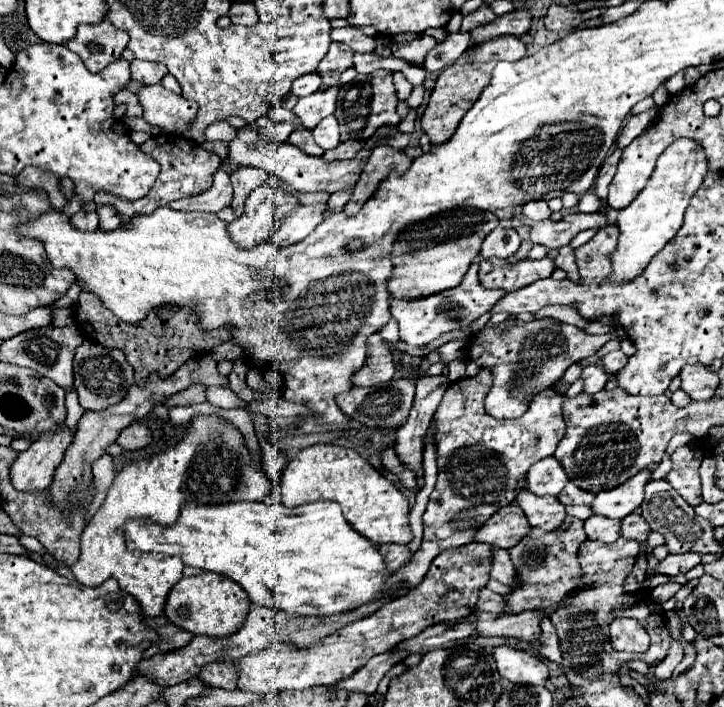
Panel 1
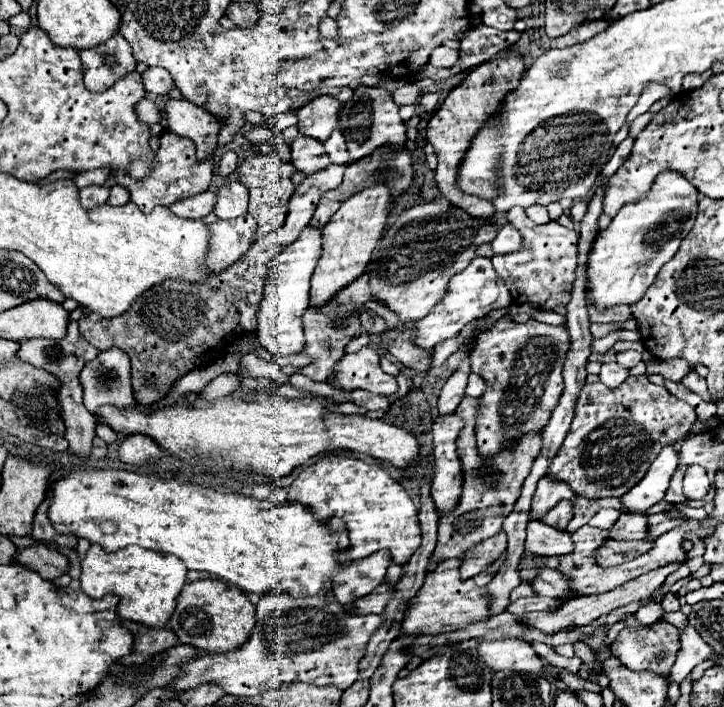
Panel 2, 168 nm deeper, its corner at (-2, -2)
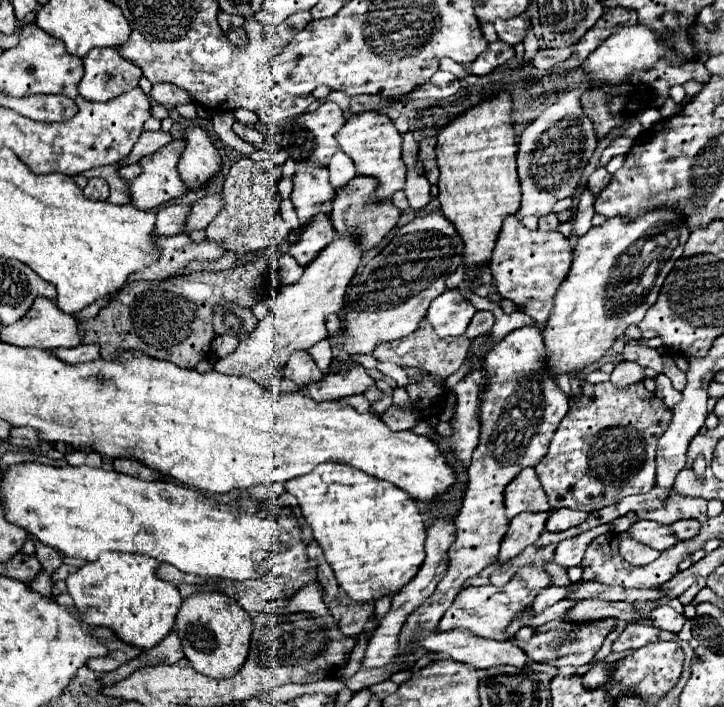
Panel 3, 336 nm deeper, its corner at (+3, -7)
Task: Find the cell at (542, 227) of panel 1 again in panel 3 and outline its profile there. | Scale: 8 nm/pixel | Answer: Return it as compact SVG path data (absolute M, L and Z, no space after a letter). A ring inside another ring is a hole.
M508 216L498 236L490 270L500 296L512 300L518 306L518 310L528 314L536 324L544 326L554 304L554 294L558 286L564 282L570 264L572 246L568 238L564 238L560 232L528 230L520 224L516 216Z

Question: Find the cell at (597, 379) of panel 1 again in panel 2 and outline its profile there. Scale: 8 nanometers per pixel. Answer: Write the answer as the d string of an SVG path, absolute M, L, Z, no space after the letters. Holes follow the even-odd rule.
M603 363L601 367L601 373L599 373L599 381L605 383L607 387L619 387L625 379L627 379L627 371L625 367L617 365L617 363Z

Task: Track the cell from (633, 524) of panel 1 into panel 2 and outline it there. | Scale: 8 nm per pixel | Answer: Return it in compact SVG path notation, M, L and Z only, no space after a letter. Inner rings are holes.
M649 515L649 541L655 541L659 535L663 535L665 531L677 527L681 523L681 519L675 517L667 517L667 515Z

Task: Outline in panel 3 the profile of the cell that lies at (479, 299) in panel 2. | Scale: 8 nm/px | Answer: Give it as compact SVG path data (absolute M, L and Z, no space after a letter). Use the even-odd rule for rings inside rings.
M446 290L432 300L426 318L438 332L438 336L460 336L466 332L476 308L458 292Z

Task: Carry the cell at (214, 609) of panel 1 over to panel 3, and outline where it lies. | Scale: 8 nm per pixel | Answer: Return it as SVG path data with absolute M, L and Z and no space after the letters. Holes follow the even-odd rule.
M200 592L182 602L182 608L176 616L176 626L184 654L190 660L192 668L210 678L230 678L246 662L250 648L252 622L242 606L220 592Z

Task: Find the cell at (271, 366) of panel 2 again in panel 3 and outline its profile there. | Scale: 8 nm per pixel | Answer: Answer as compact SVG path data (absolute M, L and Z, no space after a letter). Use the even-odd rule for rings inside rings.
M348 366L338 374L326 374L326 378L318 384L312 384L304 394L308 394L316 402L324 400L340 400L352 394L364 394L374 380L366 374L362 366Z

